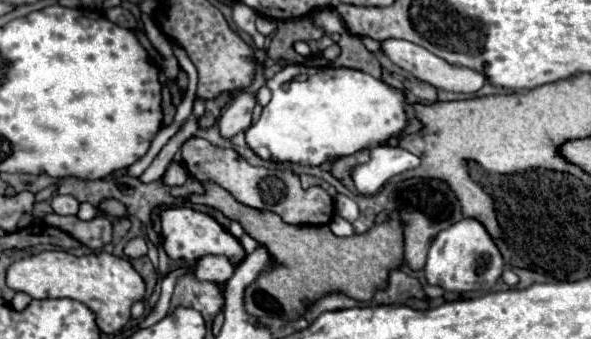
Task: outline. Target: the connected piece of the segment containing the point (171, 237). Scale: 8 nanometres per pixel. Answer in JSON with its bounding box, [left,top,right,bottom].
[161,208,243,266]

